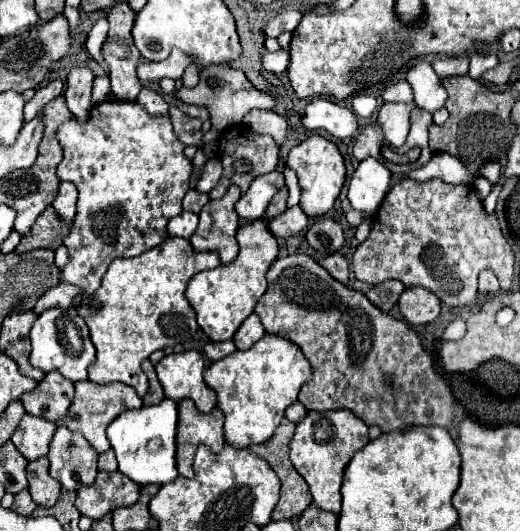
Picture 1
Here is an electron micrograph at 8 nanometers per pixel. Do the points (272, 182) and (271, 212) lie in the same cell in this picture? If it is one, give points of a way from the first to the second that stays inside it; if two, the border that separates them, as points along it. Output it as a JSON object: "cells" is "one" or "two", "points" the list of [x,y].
{"cells":"two","points":[[264,219],[266,208],[271,204],[274,194],[276,194],[276,192],[278,192],[278,190],[280,190],[280,188],[283,188],[285,185]]}

